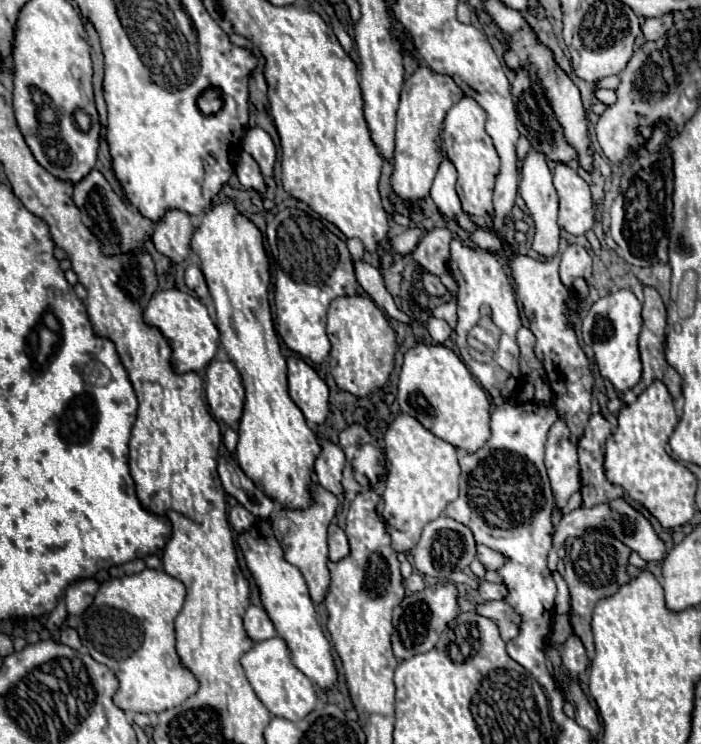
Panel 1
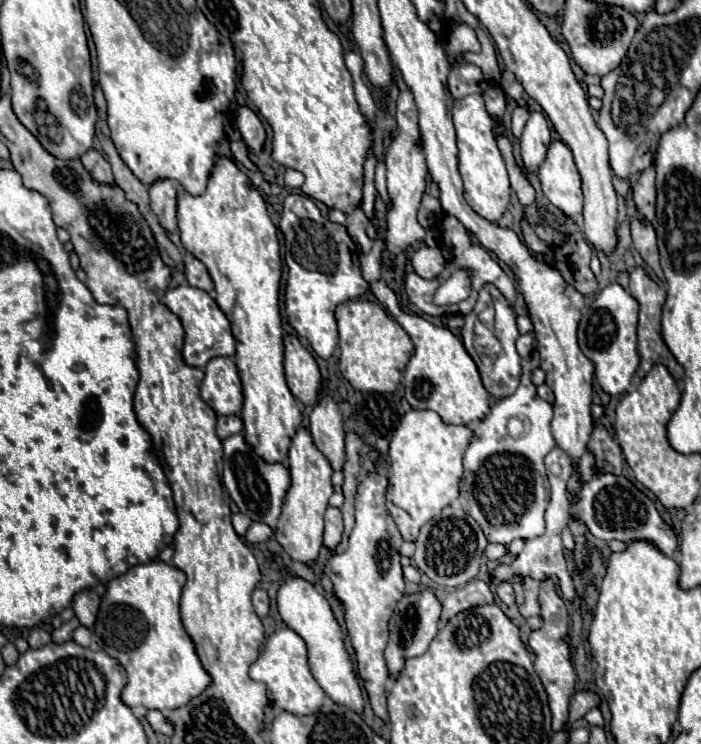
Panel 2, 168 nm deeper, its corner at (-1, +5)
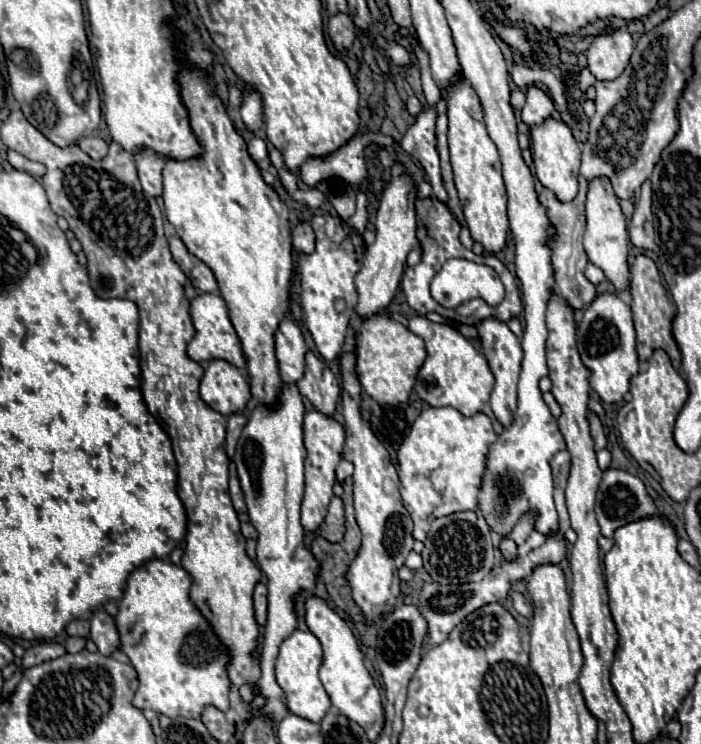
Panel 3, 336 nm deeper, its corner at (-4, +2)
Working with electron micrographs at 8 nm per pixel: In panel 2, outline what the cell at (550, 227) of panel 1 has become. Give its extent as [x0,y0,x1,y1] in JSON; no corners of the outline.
[520,112,552,174]

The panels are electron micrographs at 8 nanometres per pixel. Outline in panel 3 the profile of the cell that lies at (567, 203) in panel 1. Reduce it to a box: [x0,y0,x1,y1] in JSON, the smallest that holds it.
[531,117,581,201]

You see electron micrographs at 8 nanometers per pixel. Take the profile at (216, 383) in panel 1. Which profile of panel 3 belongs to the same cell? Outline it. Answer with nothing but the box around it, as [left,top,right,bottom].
[201,359,251,415]

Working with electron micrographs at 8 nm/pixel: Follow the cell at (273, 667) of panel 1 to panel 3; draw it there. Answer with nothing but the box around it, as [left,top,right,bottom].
[275,629,331,723]

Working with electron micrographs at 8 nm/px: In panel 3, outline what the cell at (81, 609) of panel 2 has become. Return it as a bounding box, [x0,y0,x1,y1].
[89,609,121,655]

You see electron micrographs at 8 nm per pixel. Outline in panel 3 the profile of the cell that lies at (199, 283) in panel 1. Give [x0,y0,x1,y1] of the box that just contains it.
[191,259,217,293]

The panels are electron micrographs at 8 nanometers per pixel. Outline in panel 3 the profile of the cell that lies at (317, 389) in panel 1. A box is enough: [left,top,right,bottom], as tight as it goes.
[275,317,307,383]

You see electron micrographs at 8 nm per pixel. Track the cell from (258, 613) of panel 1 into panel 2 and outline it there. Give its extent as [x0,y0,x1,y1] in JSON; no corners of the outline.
[252,588,270,618]

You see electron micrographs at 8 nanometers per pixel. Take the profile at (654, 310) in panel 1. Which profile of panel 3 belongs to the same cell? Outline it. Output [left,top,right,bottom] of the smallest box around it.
[631,253,681,369]

